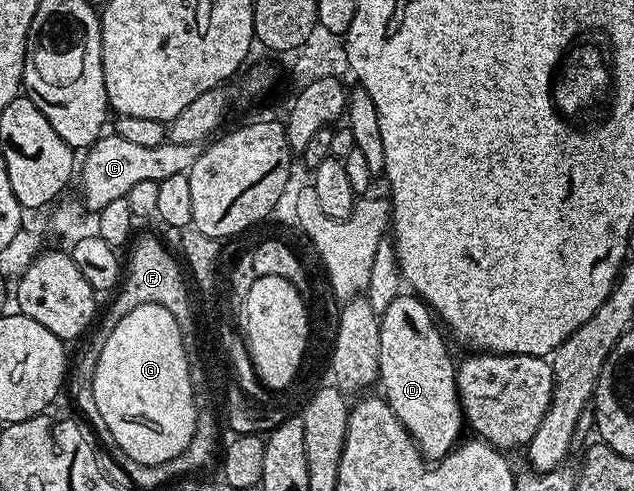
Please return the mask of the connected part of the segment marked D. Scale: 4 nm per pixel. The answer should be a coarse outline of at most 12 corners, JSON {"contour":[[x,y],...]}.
{"contour":[[428,304],[379,320],[378,383],[425,460],[466,420]]}

